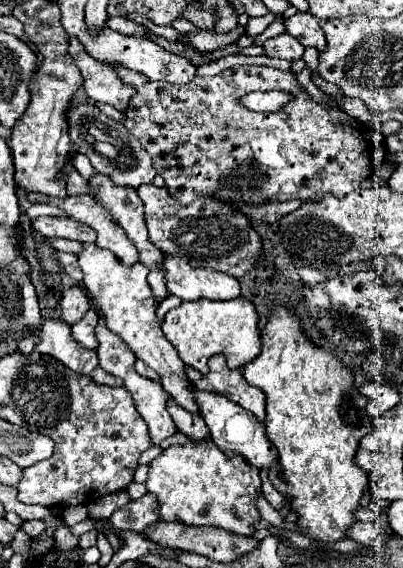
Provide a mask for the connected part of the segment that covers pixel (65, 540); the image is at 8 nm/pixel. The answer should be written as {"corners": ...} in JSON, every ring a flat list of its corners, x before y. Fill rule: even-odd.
{"corners":[[60,525,58,529,56,529,56,543,58,543,58,547,60,549,70,549,70,547,76,547,78,545,78,541,80,541,80,537,76,537,74,533,70,533,70,529,68,529,68,525]]}

